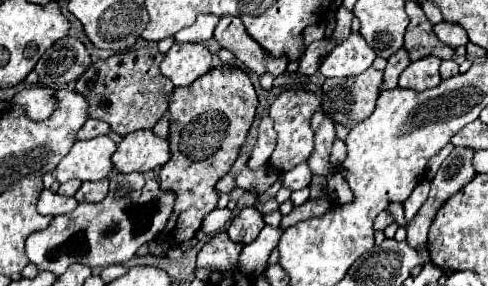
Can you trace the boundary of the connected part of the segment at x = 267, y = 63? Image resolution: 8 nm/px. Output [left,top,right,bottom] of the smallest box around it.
[214,16,288,76]

